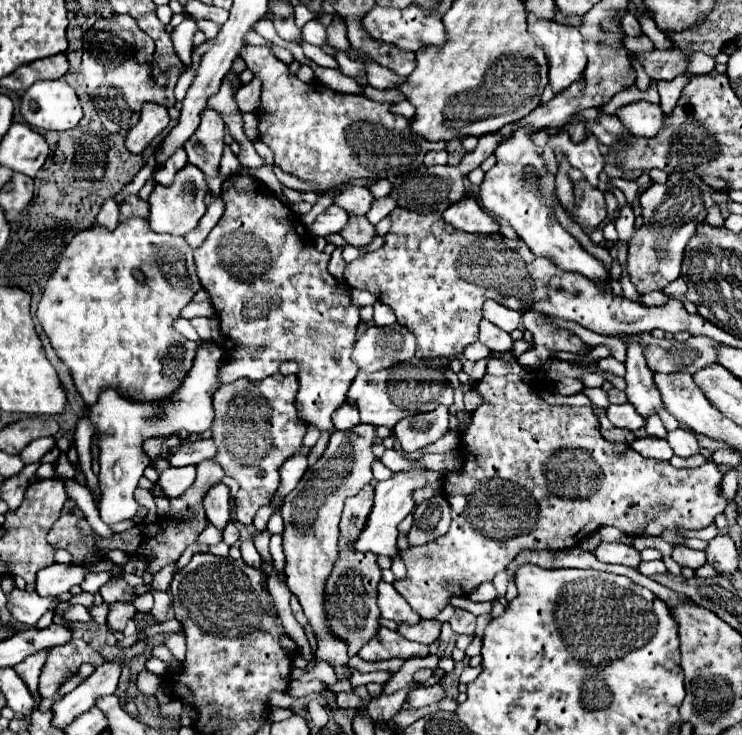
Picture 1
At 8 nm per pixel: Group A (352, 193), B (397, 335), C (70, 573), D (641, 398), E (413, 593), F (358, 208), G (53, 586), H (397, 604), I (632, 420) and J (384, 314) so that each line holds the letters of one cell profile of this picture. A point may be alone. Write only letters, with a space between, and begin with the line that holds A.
A F
B
C G
D
E
H
I
J

